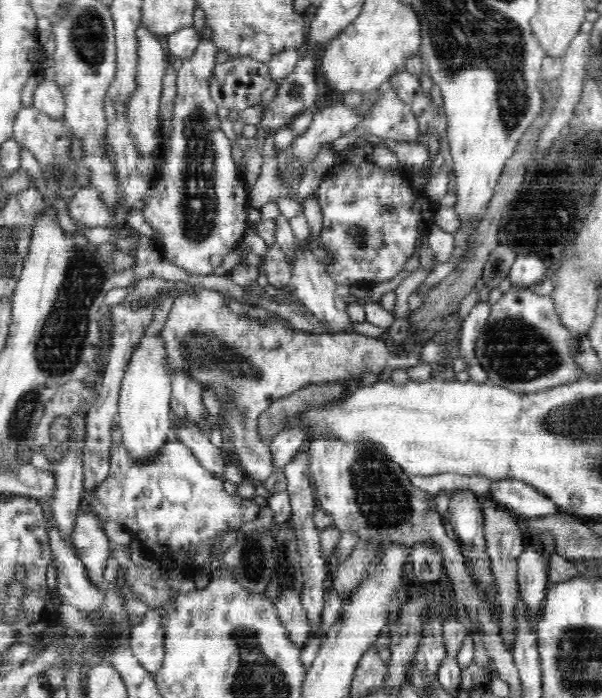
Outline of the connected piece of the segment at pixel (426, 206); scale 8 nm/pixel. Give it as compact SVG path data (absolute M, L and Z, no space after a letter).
M366 162L364 166L358 166L360 178L364 178L364 190L366 194L352 194L354 188L338 188L338 186L319 186L318 192L314 191L314 197L318 196L318 204L322 206L323 229L320 237L326 246L332 266L328 266L329 276L338 282L340 290L346 290L354 285L354 282L386 282L394 279L404 268L404 263L416 250L416 240L427 233L429 227L435 222L436 205L423 192L412 190L396 170L384 172L382 167L376 168L374 162Z

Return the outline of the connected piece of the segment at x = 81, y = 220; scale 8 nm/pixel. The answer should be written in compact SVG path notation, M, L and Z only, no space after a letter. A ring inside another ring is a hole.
M90 185L77 190L67 207L70 217L80 226L78 231L84 228L108 227L114 220L108 205L104 205L104 199L100 199L100 193L92 190Z

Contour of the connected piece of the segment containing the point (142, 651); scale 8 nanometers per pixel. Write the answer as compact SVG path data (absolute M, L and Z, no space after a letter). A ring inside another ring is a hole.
M152 608L130 634L133 655L153 675L160 670L164 660L164 634L164 612Z

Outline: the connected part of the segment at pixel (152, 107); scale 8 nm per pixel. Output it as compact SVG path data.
M142 22L136 29L136 38L138 41L137 55L139 58L137 62L138 84L127 102L126 121L128 121L128 132L132 135L132 144L136 145L136 151L140 151L140 155L146 157L151 156L161 141L158 110L160 110L162 79L170 60L166 56L164 43L158 40L158 35L148 31Z

